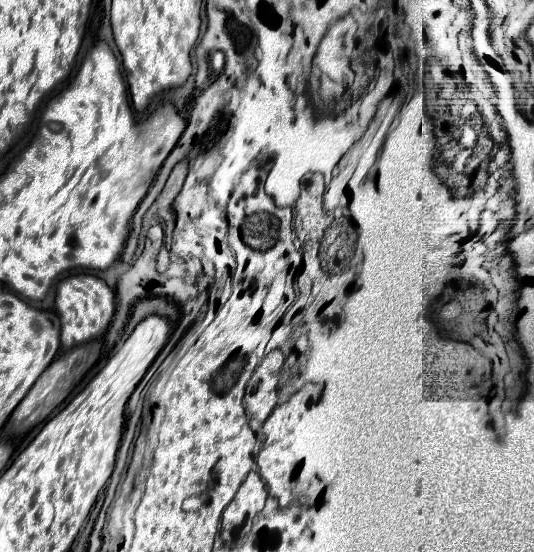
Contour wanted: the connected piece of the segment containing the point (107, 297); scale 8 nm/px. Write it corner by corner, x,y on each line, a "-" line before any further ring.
75,274
57,284
55,308
61,320
61,350
69,350
81,342
87,342
89,338
105,334
115,312
115,294
101,278
91,274

